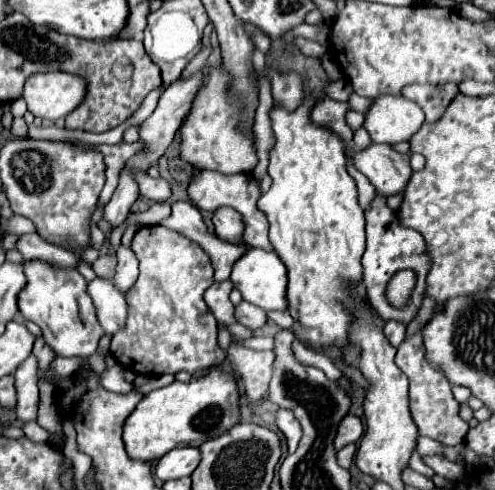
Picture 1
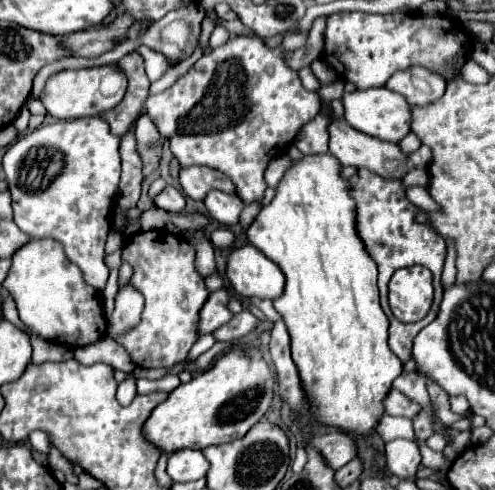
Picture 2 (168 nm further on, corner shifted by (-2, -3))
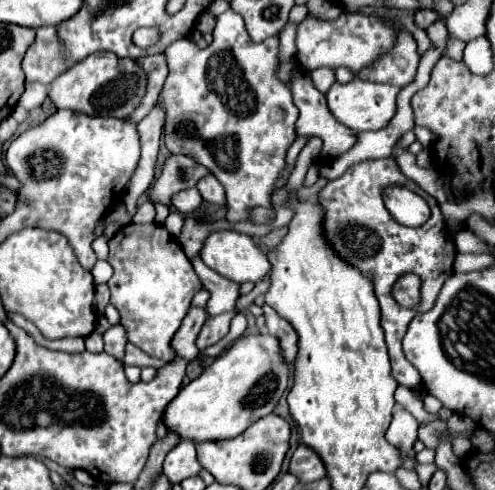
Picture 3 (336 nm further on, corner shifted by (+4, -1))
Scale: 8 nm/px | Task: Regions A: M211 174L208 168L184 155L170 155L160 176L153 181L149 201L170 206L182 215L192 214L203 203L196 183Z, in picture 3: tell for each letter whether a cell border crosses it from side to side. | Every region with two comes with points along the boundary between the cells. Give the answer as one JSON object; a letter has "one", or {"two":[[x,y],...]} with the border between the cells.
{"A":{"two":[[195,187],[189,187],[176,192],[170,198],[170,205]]}}

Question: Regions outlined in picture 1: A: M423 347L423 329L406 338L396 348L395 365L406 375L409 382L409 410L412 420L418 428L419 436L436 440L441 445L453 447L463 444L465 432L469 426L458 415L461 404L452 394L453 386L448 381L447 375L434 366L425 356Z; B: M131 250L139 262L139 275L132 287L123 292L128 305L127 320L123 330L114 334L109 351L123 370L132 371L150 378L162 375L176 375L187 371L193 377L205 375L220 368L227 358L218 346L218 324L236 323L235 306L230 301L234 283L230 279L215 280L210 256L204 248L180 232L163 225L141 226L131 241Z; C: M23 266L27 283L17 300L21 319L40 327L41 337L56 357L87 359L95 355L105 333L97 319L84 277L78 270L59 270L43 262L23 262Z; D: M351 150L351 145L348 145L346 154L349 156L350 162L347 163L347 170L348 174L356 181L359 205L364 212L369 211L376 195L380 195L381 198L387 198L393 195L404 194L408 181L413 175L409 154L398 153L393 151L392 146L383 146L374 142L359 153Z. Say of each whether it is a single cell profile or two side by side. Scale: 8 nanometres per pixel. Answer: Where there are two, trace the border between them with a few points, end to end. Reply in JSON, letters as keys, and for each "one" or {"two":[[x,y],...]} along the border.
{"A":"one","B":{"two":[[214,279],[205,289],[202,298],[219,322]]},"C":"one","D":{"two":[[350,160],[374,187],[377,194]]}}

